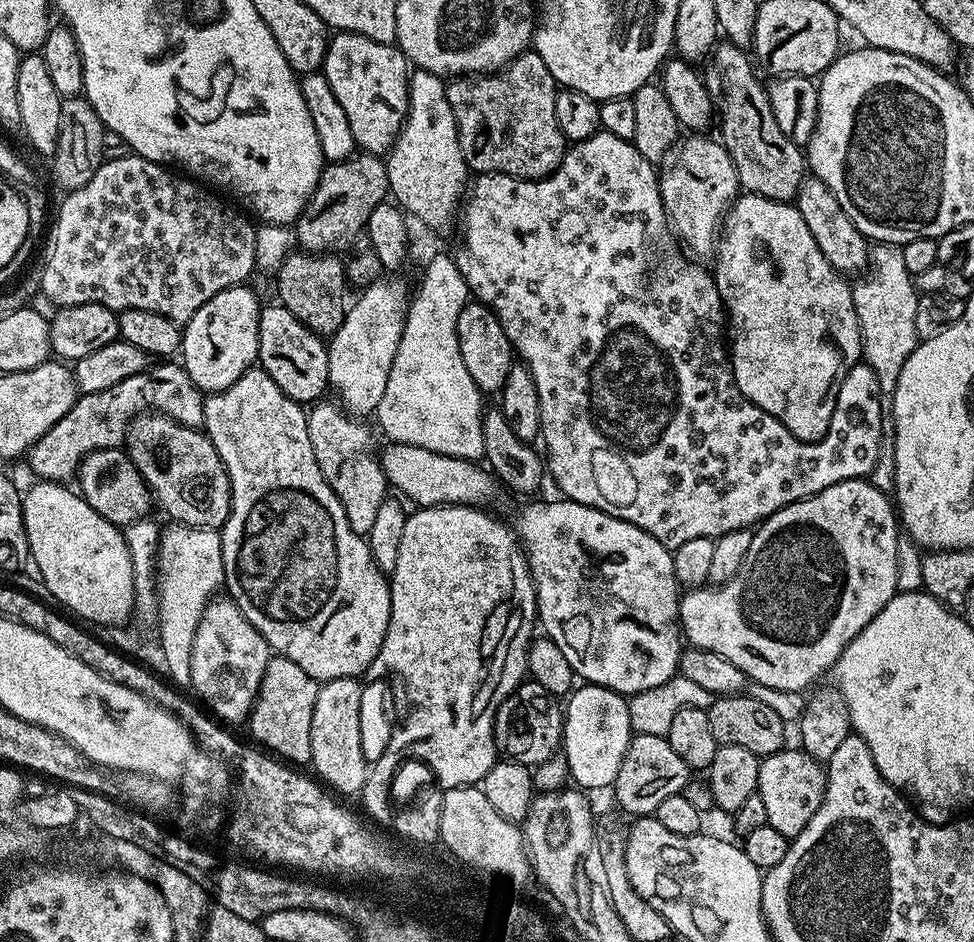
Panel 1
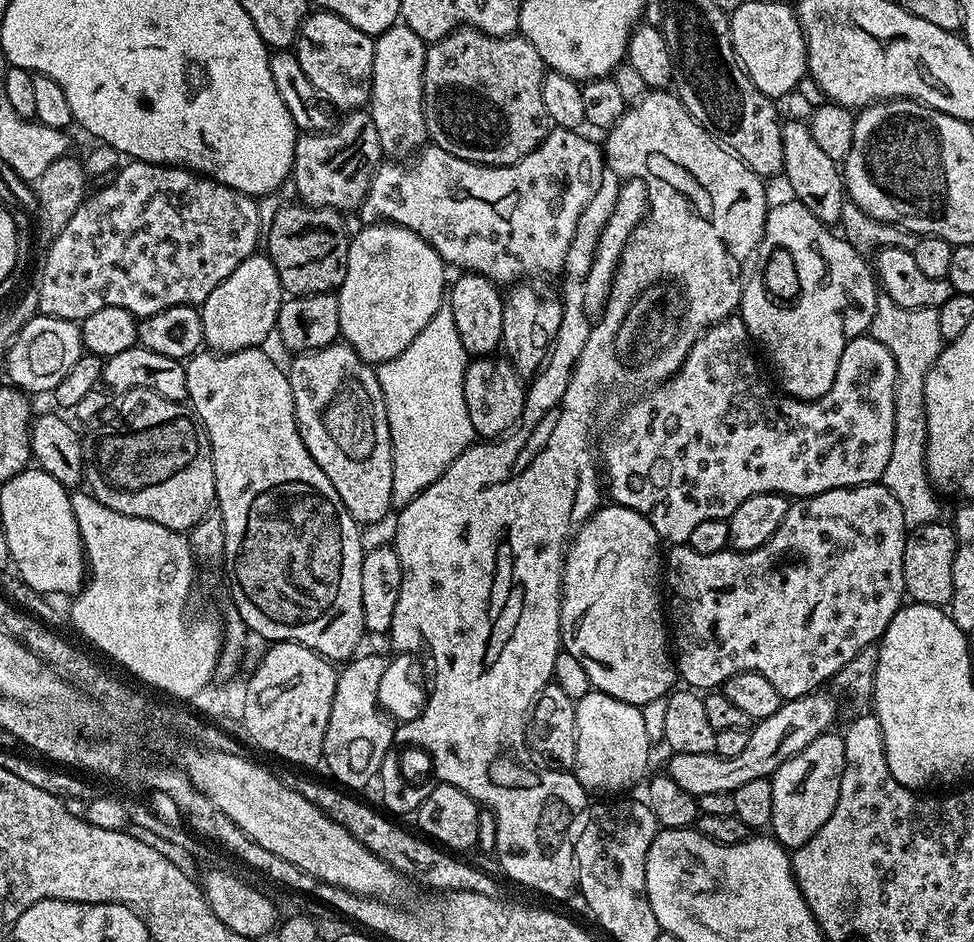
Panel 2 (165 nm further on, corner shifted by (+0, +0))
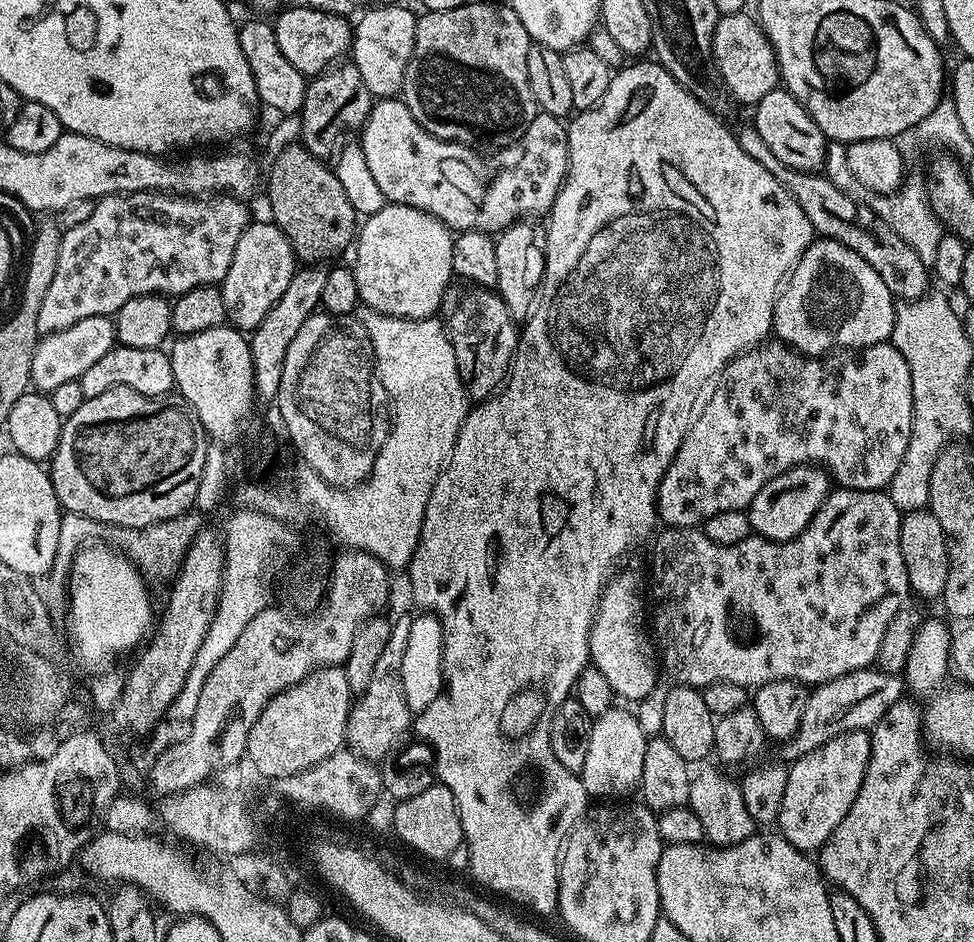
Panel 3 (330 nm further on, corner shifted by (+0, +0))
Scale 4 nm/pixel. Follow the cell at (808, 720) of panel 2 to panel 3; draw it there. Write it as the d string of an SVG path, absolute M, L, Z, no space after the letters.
M875 666L859 668L850 674L828 680L825 684L815 685L808 693L806 710L798 730L791 738L783 741L783 759L788 762L797 760L843 732L871 730L880 721L882 714L886 714L894 702L902 699L905 692L906 684L900 676L886 674Z

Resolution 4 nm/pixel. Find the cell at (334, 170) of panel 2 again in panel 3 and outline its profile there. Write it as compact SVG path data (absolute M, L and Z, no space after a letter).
M337 62L332 67L325 68L317 76L308 80L306 98L298 113L301 118L299 143L315 156L335 157L345 139L343 136L347 132L354 131L353 133L355 133L357 130L363 129L373 103L374 97L370 94L370 90L366 90L366 82L362 82L362 74L358 74L356 64Z

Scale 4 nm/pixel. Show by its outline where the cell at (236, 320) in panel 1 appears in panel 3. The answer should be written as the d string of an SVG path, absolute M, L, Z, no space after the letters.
M271 222L265 224L249 223L248 229L238 238L238 246L234 246L234 262L230 262L230 270L226 270L226 278L219 285L222 294L222 302L226 302L227 323L231 327L241 330L251 330L259 326L262 318L270 314L270 306L282 298L286 286L290 286L290 278L296 272L298 261L288 241L288 236L282 234L282 230Z

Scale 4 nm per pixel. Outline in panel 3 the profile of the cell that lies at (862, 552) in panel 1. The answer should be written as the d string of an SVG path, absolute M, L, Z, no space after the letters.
M837 487L829 491L818 514L814 514L806 530L802 530L802 534L798 534L793 540L777 542L753 534L738 542L738 546L718 546L710 542L710 538L706 538L703 530L665 527L664 533L655 537L656 545L652 548L652 600L650 596L650 624L662 657L663 671L665 668L666 671L673 672L680 679L677 681L689 688L703 690L707 684L714 682L738 682L738 686L752 690L771 680L799 680L805 686L825 684L842 674L875 665L882 638L886 634L886 626L890 626L890 618L894 618L894 614L905 607L907 600L904 599L909 599L910 596L906 562L902 562L900 545L901 515L898 506L894 506L894 502L888 497L887 491L860 492L857 488Z

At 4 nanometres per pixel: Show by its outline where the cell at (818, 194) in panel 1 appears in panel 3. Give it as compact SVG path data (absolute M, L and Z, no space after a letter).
M777 86L754 105L753 112L756 113L750 119L750 124L756 128L758 136L766 142L767 149L778 161L798 171L819 173L823 169L826 138L822 130L818 130L818 122L810 118L802 102L798 102L792 92Z

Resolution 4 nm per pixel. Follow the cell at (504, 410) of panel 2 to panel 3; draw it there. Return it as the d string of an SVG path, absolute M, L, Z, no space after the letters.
M464 282L445 290L439 315L450 338L450 346L454 346L454 358L465 392L476 402L489 399L505 383L516 356L517 321L506 310L499 292Z

